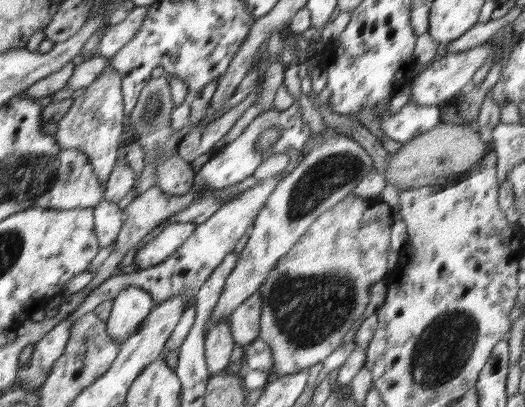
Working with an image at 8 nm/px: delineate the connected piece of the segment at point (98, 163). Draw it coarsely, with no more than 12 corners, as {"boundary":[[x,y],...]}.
{"boundary":[[111,58],[53,135],[106,184],[127,115]]}

